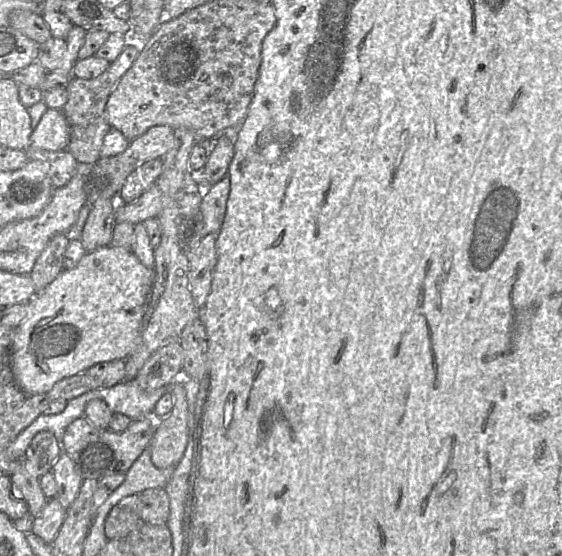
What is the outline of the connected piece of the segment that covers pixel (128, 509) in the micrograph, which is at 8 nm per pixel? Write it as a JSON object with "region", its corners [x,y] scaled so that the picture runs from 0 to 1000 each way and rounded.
{"region":[[[244,890],[215,897],[194,921],[187,935],[187,962],[192,971],[222,968],[253,937],[246,924]]]}

